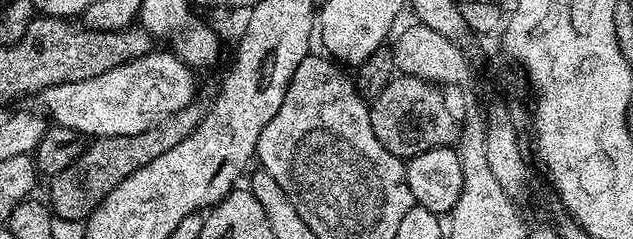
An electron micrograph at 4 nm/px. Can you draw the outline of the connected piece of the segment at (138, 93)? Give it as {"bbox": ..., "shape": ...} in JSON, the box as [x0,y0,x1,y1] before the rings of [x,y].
{"bbox":[38,49,196,137],"shape":[[[153,49],[148,54],[134,61],[126,61],[126,65],[118,65],[114,69],[106,69],[106,73],[98,73],[98,77],[86,77],[86,81],[70,81],[62,85],[54,85],[40,92],[38,102],[41,103],[43,114],[55,126],[74,129],[85,137],[118,137],[133,135],[150,129],[155,123],[169,119],[174,113],[193,106],[196,95],[196,79],[193,68],[184,63],[171,50]]]}

